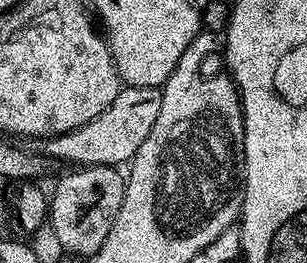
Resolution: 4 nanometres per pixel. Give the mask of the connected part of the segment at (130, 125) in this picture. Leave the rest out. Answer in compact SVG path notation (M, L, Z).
M123 86L116 101L112 101L112 105L104 109L104 113L92 117L88 125L80 125L80 129L54 135L51 139L35 139L32 150L38 155L45 155L51 161L60 159L64 163L70 163L66 165L121 168L129 164L136 149L144 145L144 137L152 133L152 125L156 125L156 117L160 114L161 100L161 87Z

